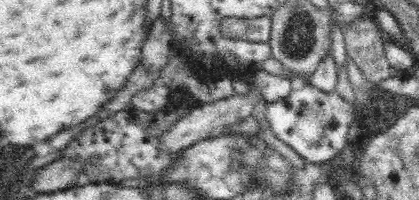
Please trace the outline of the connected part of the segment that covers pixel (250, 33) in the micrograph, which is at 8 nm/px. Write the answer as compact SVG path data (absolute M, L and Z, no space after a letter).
M232 17L223 19L220 23L220 33L224 39L260 43L270 40L272 27L268 18L247 21Z

